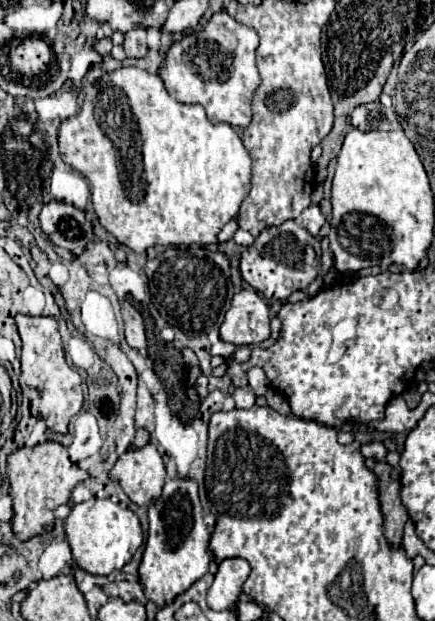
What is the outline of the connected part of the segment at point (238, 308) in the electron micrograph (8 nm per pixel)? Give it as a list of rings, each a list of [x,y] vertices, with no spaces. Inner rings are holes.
[[[256,290],[234,294],[232,306],[220,326],[220,338],[236,346],[254,346],[270,338],[270,306]]]

